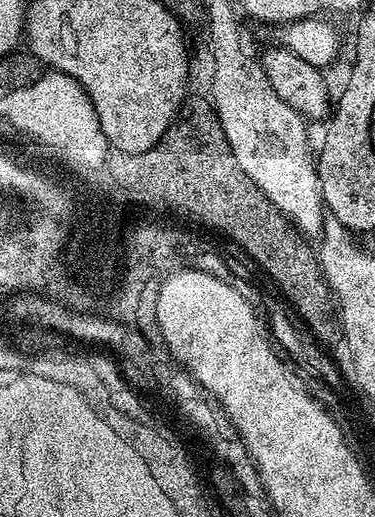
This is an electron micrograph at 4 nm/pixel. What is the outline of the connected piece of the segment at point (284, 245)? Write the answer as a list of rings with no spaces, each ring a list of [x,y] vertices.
[[[186,99],[163,138],[159,138],[151,150],[139,154],[113,150],[107,164],[112,166],[113,176],[121,180],[133,200],[173,200],[173,204],[181,204],[181,208],[216,224],[217,229],[228,228],[273,272],[288,292],[288,298],[298,303],[301,315],[313,324],[311,330],[321,339],[337,339],[342,324],[335,309],[335,298],[321,273],[314,249],[313,252],[309,249],[310,241],[266,198],[263,190],[243,174],[227,142],[227,134],[223,134],[217,111],[208,99]]]

